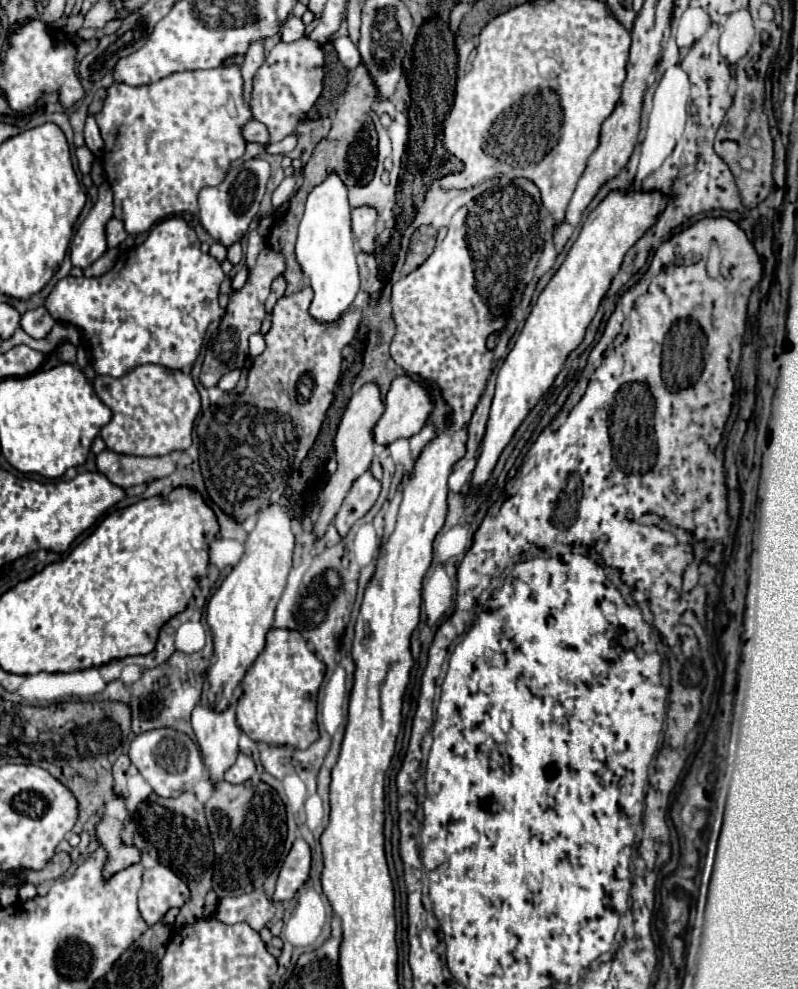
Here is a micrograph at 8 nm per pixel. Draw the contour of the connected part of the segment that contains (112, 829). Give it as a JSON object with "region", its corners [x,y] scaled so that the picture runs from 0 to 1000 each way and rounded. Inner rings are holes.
{"region":[[[142,806],[132,814],[132,818],[134,820],[129,830],[122,834],[122,844],[137,862],[132,885],[142,885],[144,881],[162,877],[164,873],[172,873],[177,869],[177,862],[167,852],[167,842],[169,842],[167,828],[157,834],[157,826],[159,826],[157,808]]]}

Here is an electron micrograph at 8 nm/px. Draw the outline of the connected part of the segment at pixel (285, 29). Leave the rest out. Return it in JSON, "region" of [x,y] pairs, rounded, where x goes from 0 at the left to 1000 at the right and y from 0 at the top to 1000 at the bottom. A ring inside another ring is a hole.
{"region":[[[362,15],[362,19],[355,23],[350,35],[352,35],[352,41],[365,43],[365,41],[377,39],[377,37],[380,37],[380,31],[382,31],[382,23],[380,23],[375,17]]]}

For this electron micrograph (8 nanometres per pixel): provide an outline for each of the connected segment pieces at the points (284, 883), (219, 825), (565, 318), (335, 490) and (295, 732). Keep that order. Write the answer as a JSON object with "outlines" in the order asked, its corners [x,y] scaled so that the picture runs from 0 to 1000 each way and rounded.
{"outlines":[[[[375,846],[367,852],[367,858],[362,860],[360,869],[355,873],[355,879],[347,889],[347,899],[342,903],[342,911],[362,911],[367,905],[382,895],[390,881],[390,858],[387,854]]],[[[274,790],[267,796],[264,808],[257,812],[257,824],[269,856],[267,875],[267,901],[272,909],[287,905],[305,905],[317,901],[317,891],[335,887],[355,867],[360,848],[357,814],[350,802],[330,790],[307,790],[289,794]]],[[[768,193],[748,207],[748,211],[738,215],[723,244],[718,246],[701,274],[690,280],[685,290],[678,294],[650,341],[645,343],[638,359],[633,361],[623,377],[620,401],[615,407],[608,442],[603,448],[603,458],[598,462],[598,470],[590,482],[593,498],[608,492],[615,476],[623,470],[625,460],[638,450],[650,430],[688,395],[695,381],[706,373],[713,357],[721,355],[731,345],[733,333],[746,321],[766,288],[766,282],[773,278],[781,266],[783,256],[821,225],[823,217],[833,211],[836,205],[838,205],[838,199],[826,193],[816,193],[816,195]]],[[[455,387],[440,401],[440,405],[435,407],[432,412],[432,418],[427,422],[427,428],[425,428],[425,434],[422,434],[422,440],[420,440],[420,462],[422,462],[422,478],[415,480],[412,488],[407,490],[405,494],[405,501],[407,501],[407,511],[402,513],[402,521],[400,521],[400,527],[397,527],[397,533],[395,533],[395,539],[397,541],[405,541],[415,523],[420,523],[420,519],[425,517],[427,513],[427,507],[432,505],[432,501],[437,498],[437,492],[440,488],[455,478],[462,474],[465,466],[467,466],[467,452],[470,452],[470,446],[467,446],[467,432],[470,428],[475,426],[480,418],[480,403],[477,403],[477,393],[472,387]]],[[[340,636],[335,640],[335,652],[330,660],[320,666],[302,689],[302,703],[294,711],[297,733],[305,741],[310,741],[317,749],[330,749],[340,753],[367,753],[372,757],[385,757],[392,749],[400,747],[397,739],[397,701],[407,685],[407,672],[385,656],[385,648],[372,638],[362,636]]]]}

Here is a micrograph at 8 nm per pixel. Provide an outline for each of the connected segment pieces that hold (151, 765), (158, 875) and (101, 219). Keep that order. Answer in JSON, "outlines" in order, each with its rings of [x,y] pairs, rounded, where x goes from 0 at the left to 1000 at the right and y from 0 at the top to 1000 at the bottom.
{"outlines":[[[[192,737],[187,741],[177,741],[162,753],[162,767],[202,806],[224,806],[227,802],[239,800],[257,782],[249,755],[232,741],[219,737]]],[[[194,875],[182,881],[179,897],[174,899],[174,921],[184,935],[202,931],[214,917],[227,917],[234,909],[234,895],[214,879]]],[[[137,185],[124,187],[124,199],[117,211],[99,228],[88,248],[88,262],[93,270],[109,272],[134,254],[132,228],[142,219],[142,193]]]]}

